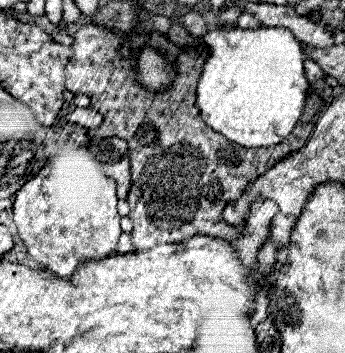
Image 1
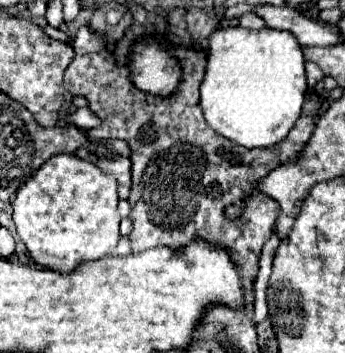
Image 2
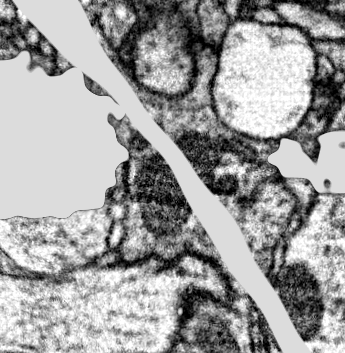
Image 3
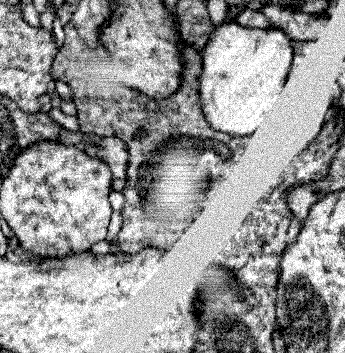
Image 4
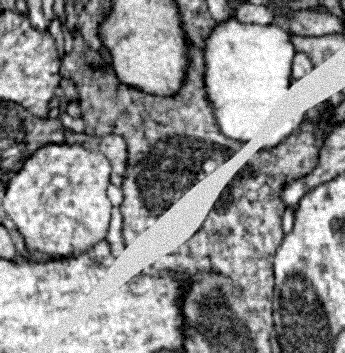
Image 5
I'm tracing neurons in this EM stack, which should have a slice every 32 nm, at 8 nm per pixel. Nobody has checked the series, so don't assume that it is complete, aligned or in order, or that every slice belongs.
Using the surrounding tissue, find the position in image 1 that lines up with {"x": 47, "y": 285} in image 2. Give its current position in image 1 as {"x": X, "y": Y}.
{"x": 47, "y": 285}

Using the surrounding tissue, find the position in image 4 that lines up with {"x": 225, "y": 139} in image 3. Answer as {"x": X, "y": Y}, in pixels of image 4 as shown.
{"x": 206, "y": 138}

